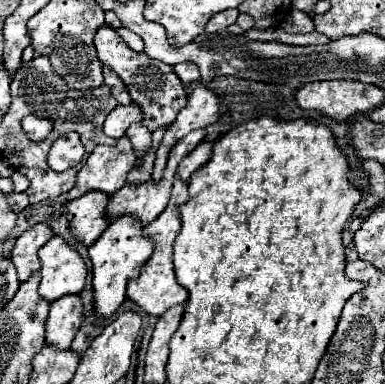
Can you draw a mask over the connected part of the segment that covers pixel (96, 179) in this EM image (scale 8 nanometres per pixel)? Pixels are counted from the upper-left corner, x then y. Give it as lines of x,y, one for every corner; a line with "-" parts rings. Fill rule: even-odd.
121,136
115,146
95,146
89,154
85,166
77,174
75,186
69,190
67,200
79,198
89,190
101,190
105,194
113,194
123,188
127,180
127,172
135,166
135,150
131,140

